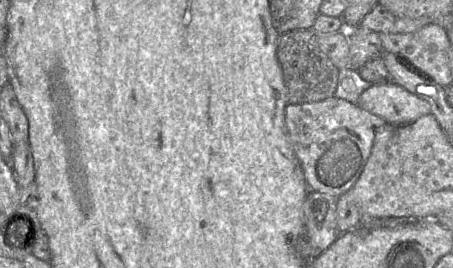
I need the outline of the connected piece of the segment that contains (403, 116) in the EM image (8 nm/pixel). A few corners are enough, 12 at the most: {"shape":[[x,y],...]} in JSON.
{"shape":[[392,82],[371,85],[356,104],[391,125],[431,113]]}

